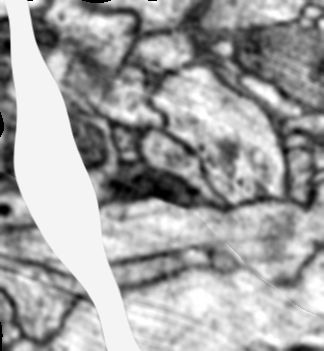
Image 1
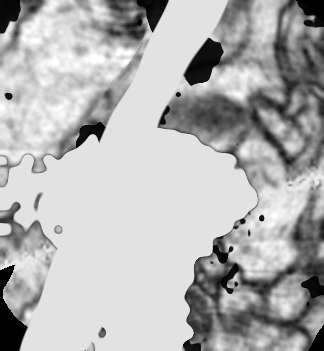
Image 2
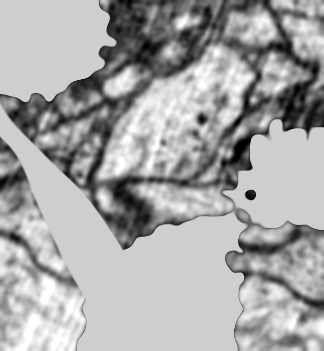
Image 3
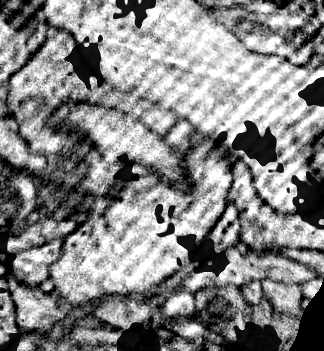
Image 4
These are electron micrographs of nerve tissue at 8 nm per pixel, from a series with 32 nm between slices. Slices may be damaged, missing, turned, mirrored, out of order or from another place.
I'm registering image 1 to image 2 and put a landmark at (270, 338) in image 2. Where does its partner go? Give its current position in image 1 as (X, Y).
(112, 48)

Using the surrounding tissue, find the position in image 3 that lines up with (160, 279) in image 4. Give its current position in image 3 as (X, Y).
(137, 101)

